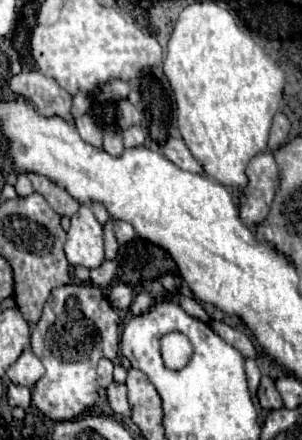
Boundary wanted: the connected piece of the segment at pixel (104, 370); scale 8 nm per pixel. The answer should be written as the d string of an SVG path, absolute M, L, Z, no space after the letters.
M102 359L98 363L98 383L102 387L108 387L112 383L112 361L110 359Z

